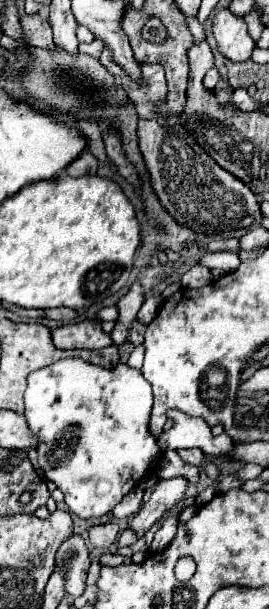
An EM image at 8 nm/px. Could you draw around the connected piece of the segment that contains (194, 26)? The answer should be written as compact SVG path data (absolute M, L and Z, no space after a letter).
M186 17L187 26L194 37L196 43L200 43L205 40L205 32L203 26L196 18Z

